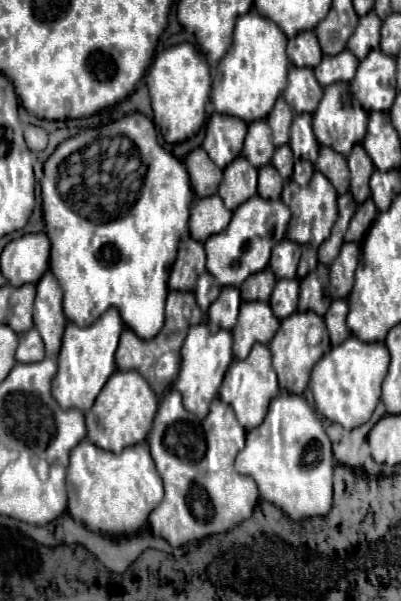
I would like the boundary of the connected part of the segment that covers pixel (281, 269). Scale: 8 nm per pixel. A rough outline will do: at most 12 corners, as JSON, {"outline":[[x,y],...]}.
{"outline":[[287,238],[273,246],[269,268],[277,278],[297,278],[301,246]]}

